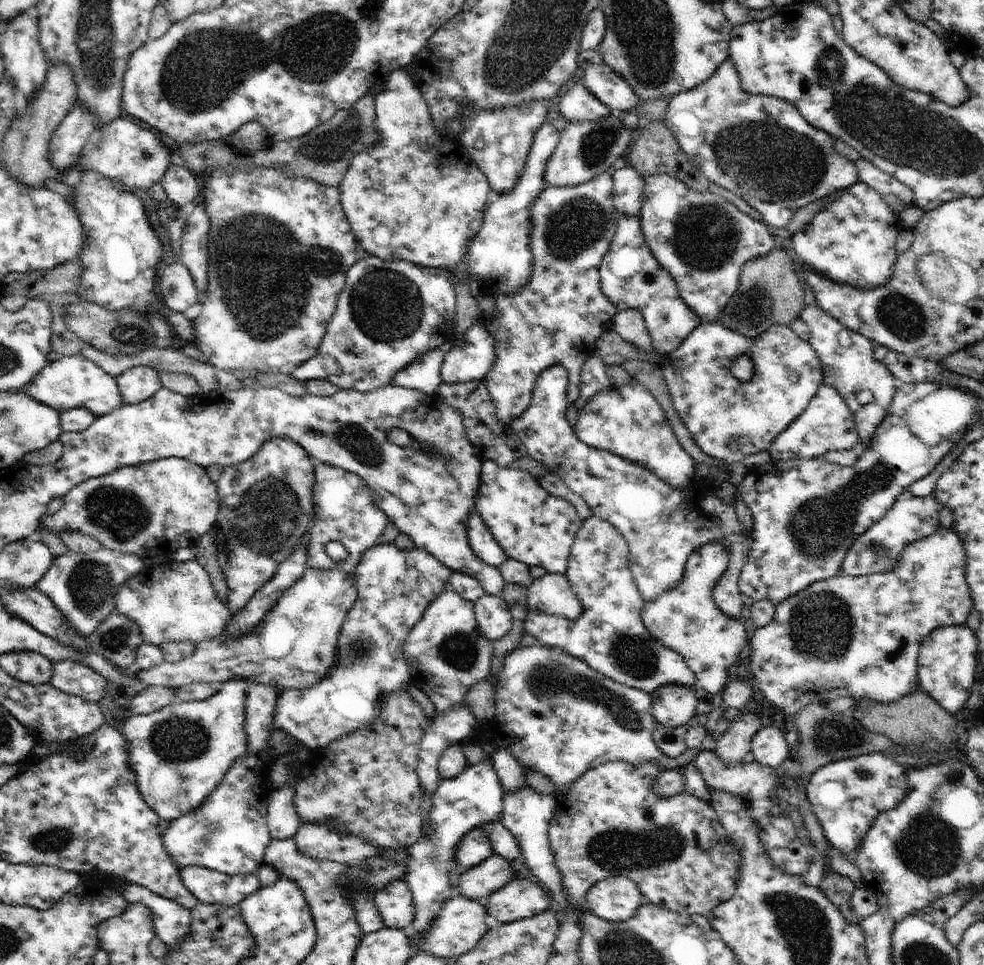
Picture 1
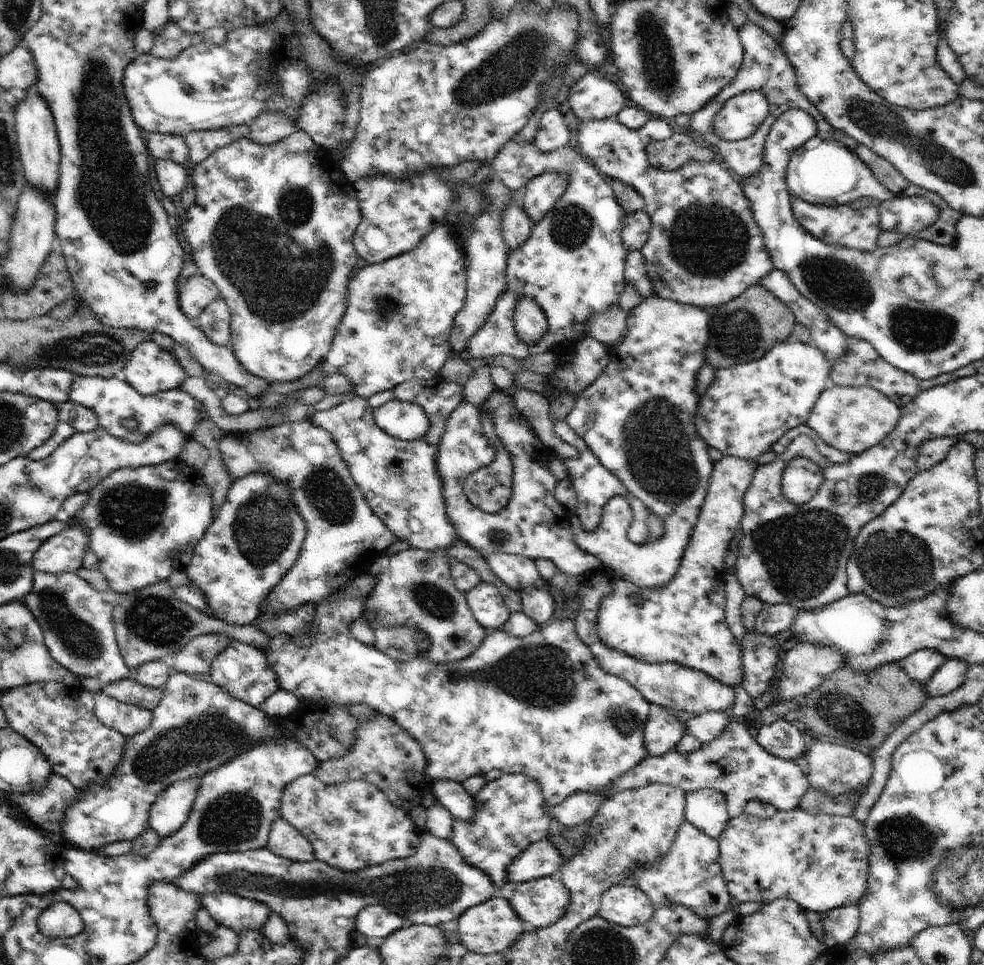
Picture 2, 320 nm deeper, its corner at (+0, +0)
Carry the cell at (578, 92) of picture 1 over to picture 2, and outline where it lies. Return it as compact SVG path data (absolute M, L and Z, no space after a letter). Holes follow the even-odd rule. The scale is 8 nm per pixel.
M652 117L642 128L638 130L632 130L627 126L620 124L614 118L604 119L599 121L587 121L582 123L578 132L578 142L581 154L590 159L592 164L600 170L600 172L609 180L619 180L628 187L632 187L642 198L645 200L645 211L651 218L651 233L650 238L646 241L646 244L641 248L642 256L646 260L647 273L650 278L650 282L653 284L654 294L661 296L663 299L670 299L683 305L694 305L703 309L714 309L721 304L726 304L729 300L735 299L740 296L747 288L758 285L758 281L764 278L767 274L770 274L775 268L772 264L772 259L768 254L765 247L764 237L762 231L756 221L754 220L752 211L750 208L750 201L746 198L741 184L737 177L732 173L721 160L714 160L707 163L699 163L698 161L688 161L683 168L679 168L677 171L662 171L654 168L648 160L647 146L652 141L661 141L669 139L675 133L670 123L665 122L657 118Z

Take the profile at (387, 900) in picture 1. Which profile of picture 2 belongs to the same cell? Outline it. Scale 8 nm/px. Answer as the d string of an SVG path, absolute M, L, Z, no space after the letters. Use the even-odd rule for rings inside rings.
M382 905L365 906L357 915L355 931L368 938L386 938L405 926L405 920Z

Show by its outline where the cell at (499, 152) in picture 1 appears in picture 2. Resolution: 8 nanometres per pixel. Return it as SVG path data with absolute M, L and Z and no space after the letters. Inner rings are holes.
M511 201L503 212L502 232L506 246L510 251L520 248L532 234L533 222L524 209Z

